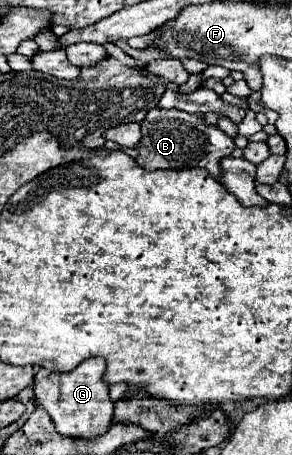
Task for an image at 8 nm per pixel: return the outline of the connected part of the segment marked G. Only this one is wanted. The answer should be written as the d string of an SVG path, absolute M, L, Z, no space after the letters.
M90 358L84 360L80 366L76 366L72 372L50 372L40 368L34 378L34 396L36 404L42 406L56 430L60 434L72 436L72 438L94 438L98 434L104 434L112 422L112 410L114 404L108 398L108 386L102 380L102 374L106 370L106 362L102 358Z

